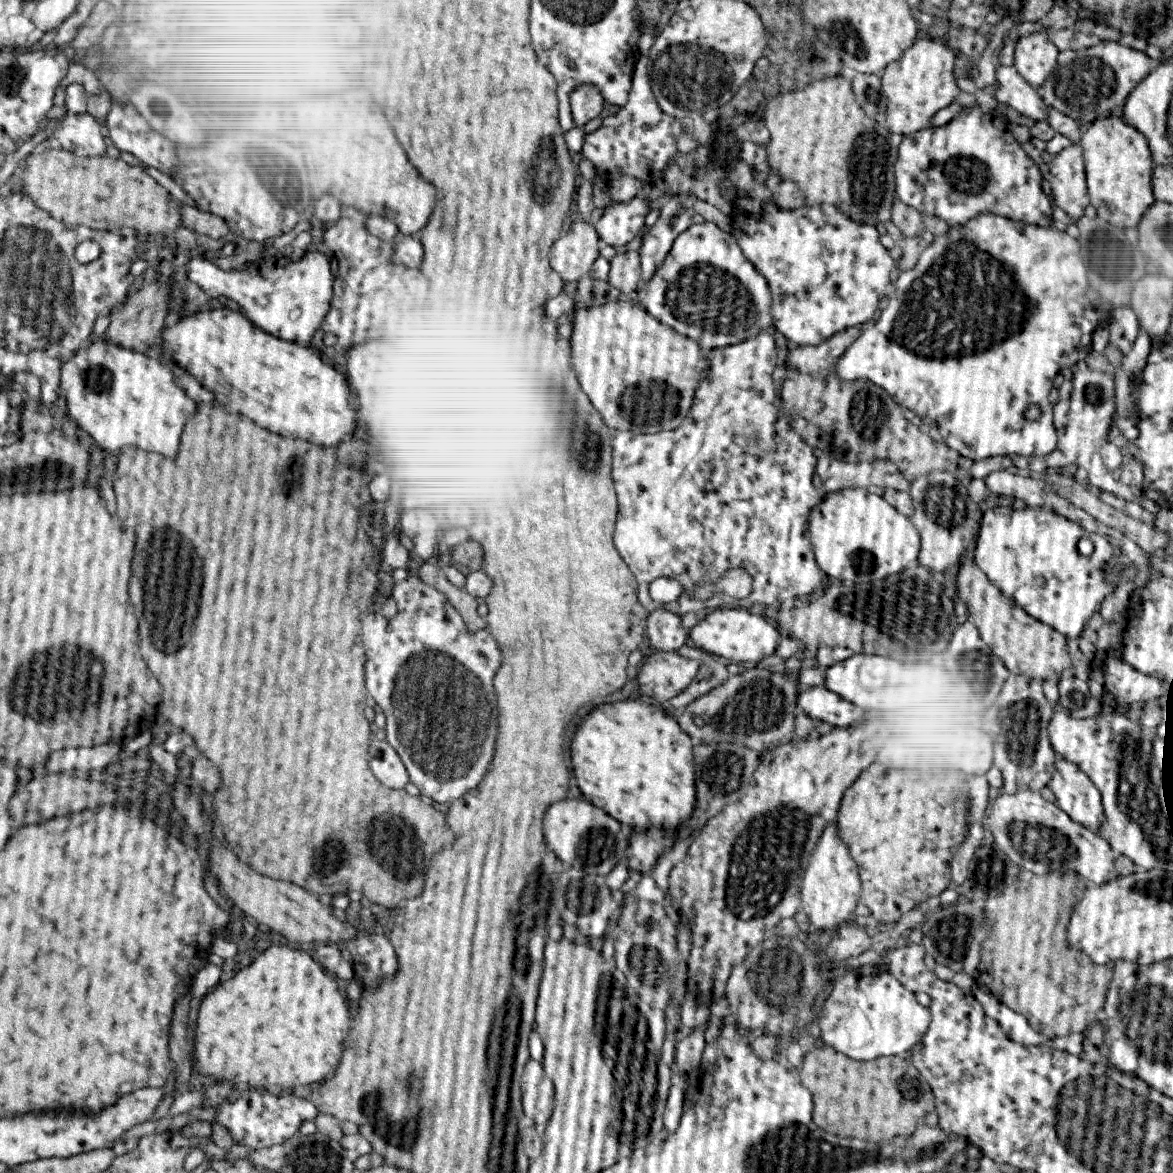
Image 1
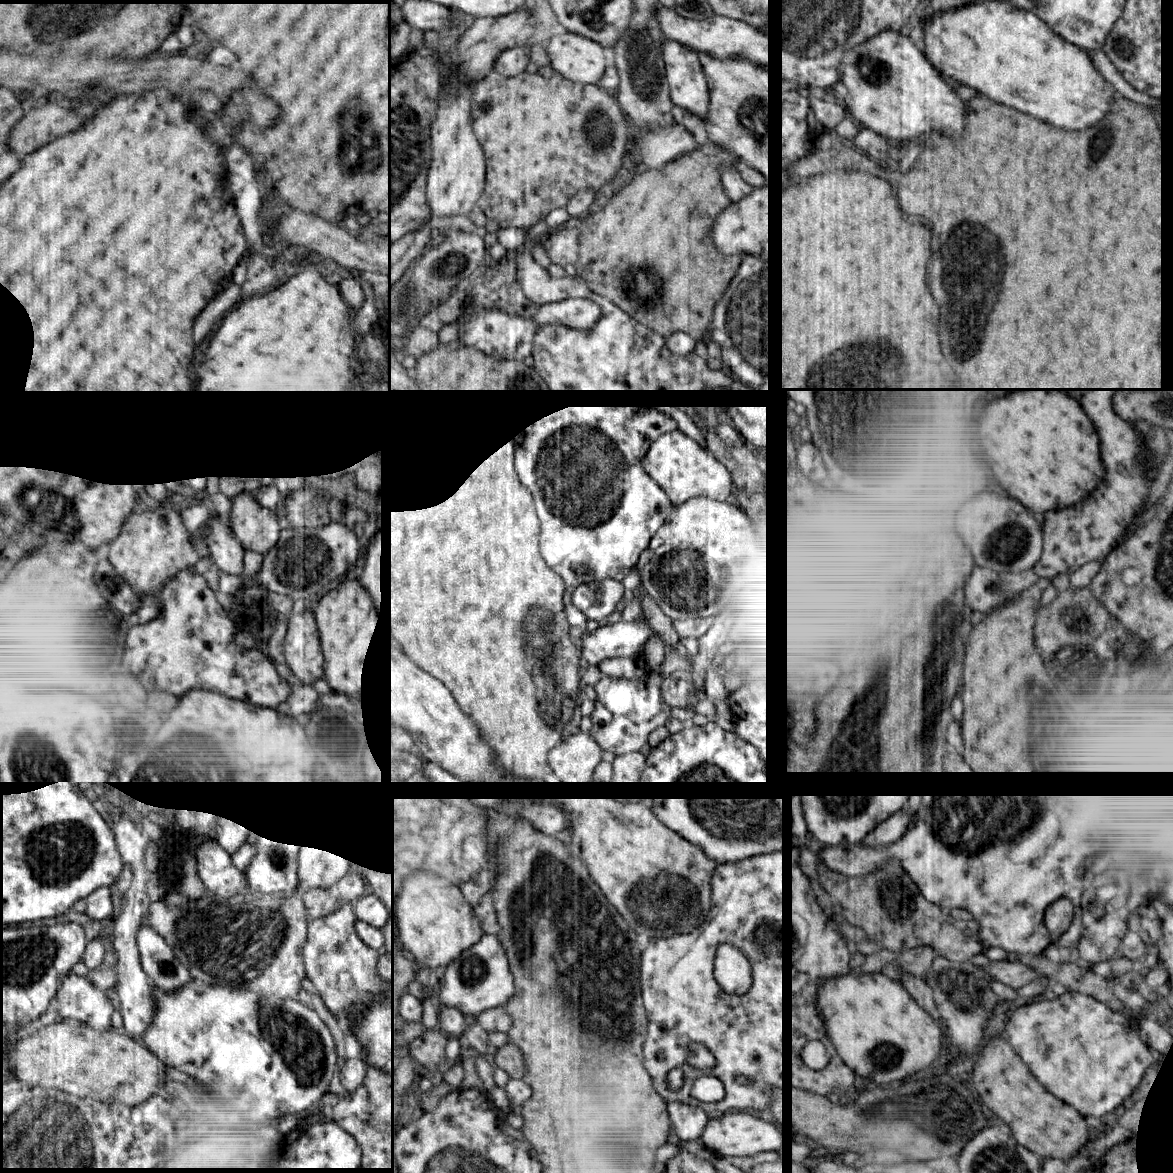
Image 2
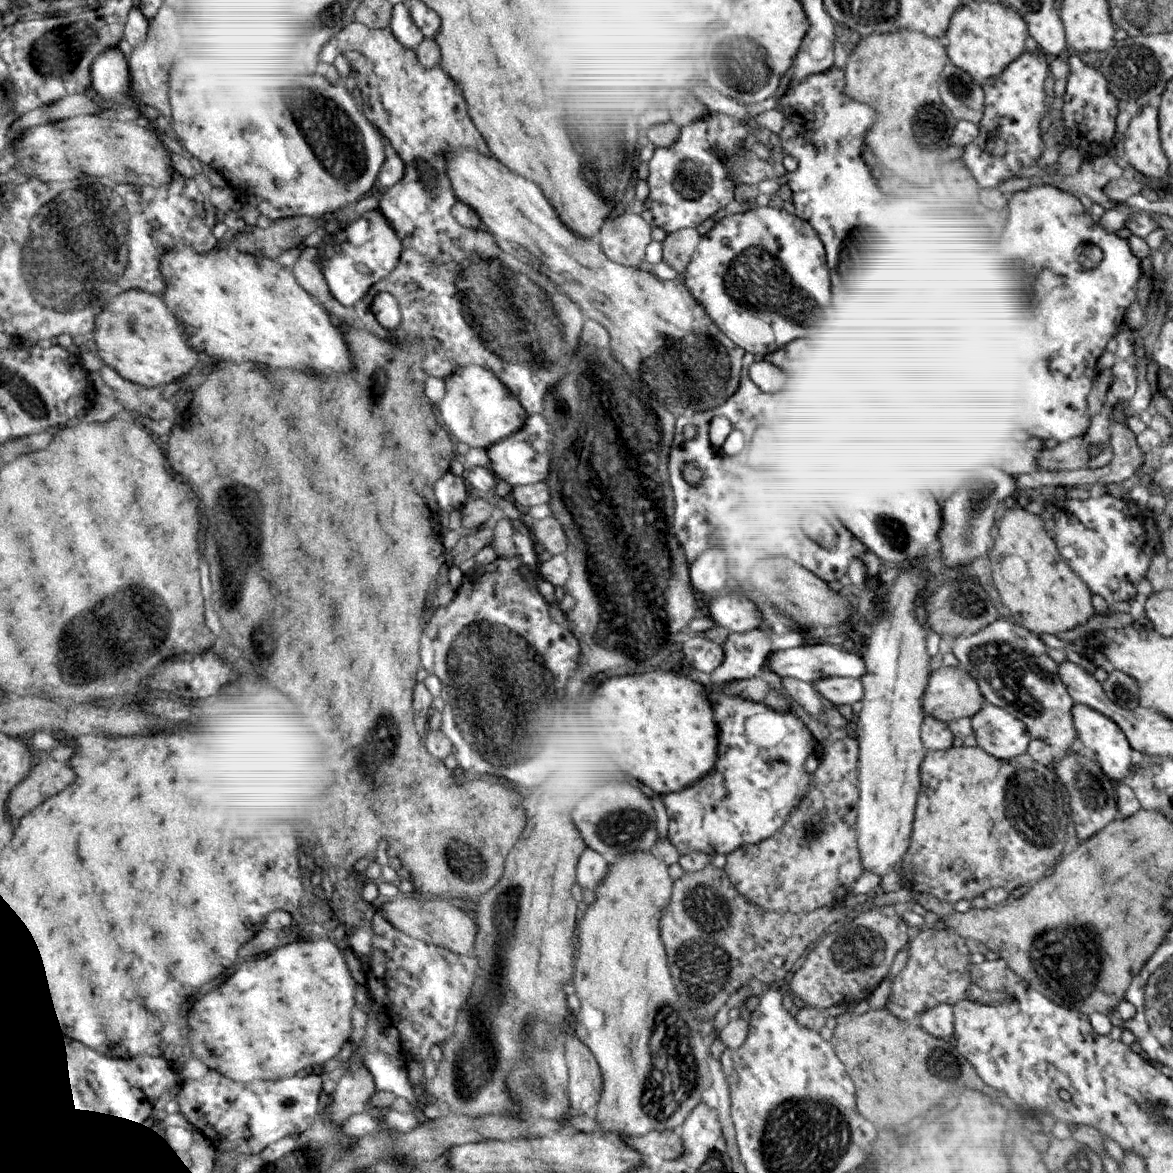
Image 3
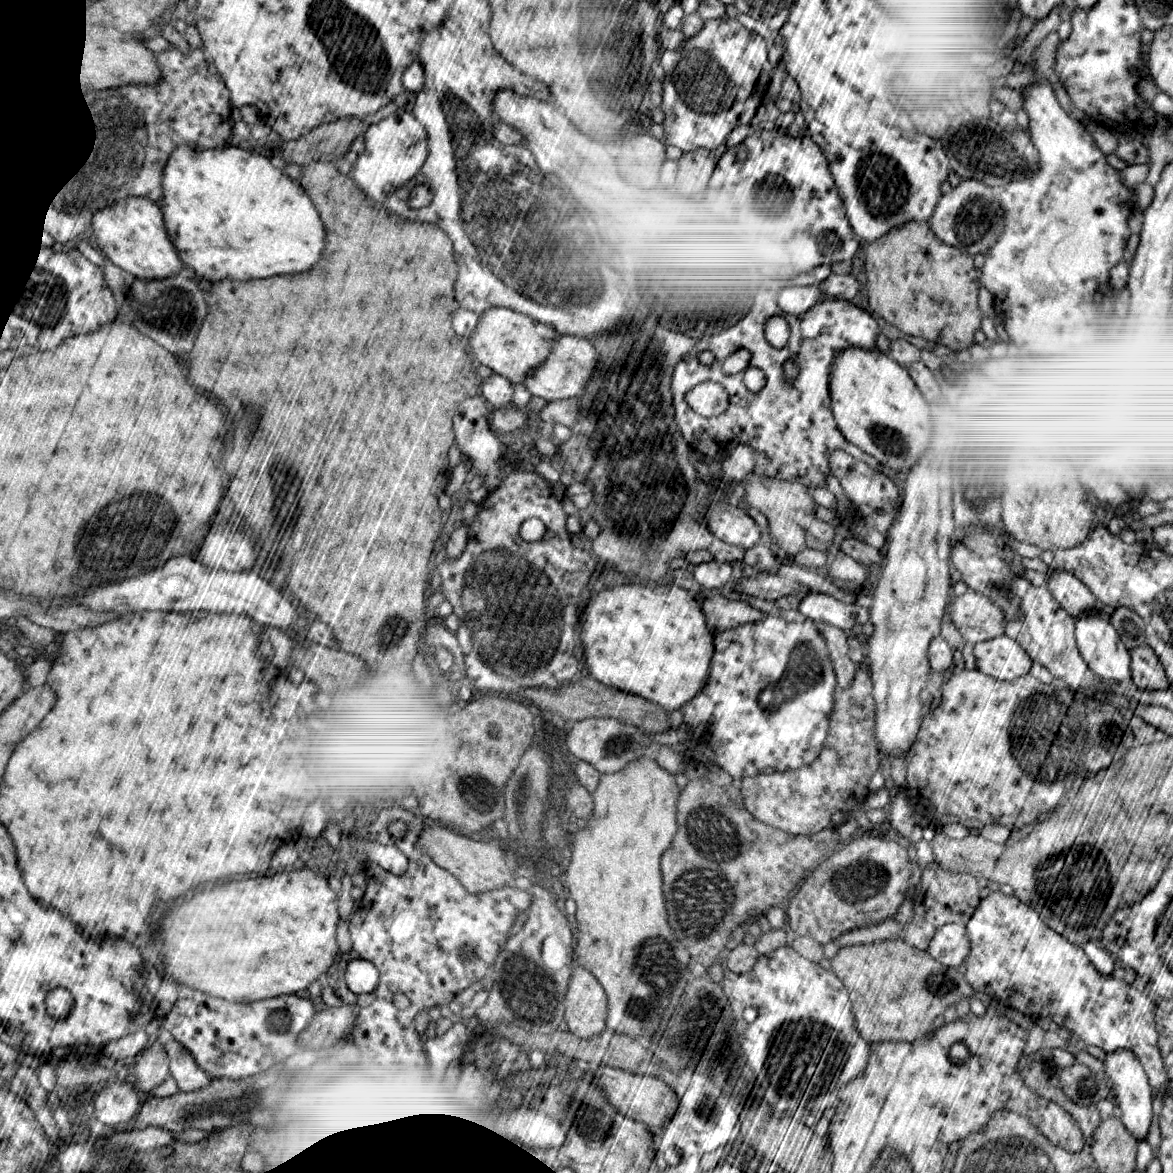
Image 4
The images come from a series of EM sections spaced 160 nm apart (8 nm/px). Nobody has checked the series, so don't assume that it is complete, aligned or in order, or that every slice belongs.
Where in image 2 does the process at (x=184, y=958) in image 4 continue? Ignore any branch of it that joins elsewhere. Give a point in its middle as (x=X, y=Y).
(x=291, y=351)

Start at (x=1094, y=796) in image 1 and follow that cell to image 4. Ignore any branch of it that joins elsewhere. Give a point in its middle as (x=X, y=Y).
(x=1097, y=641)

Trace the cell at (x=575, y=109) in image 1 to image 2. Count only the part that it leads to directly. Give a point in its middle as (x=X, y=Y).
(x=598, y=599)

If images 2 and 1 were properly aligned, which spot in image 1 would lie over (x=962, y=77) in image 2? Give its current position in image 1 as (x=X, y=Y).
(x=172, y=370)

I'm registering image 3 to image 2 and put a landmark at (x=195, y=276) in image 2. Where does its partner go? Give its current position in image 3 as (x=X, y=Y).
(x=215, y=926)

